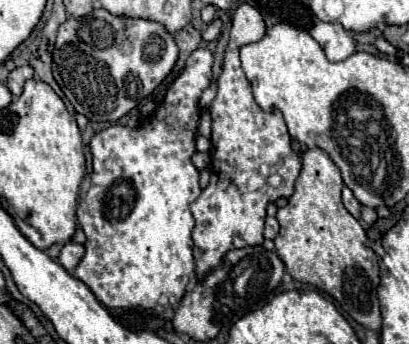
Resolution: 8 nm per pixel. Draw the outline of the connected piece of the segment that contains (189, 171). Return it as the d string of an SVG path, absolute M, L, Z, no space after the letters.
M197 48L185 64L181 76L171 84L165 94L163 106L149 118L147 126L127 128L109 126L93 136L93 172L89 178L89 188L79 202L77 222L81 224L87 242L85 256L75 268L75 276L89 286L95 298L107 308L145 308L153 312L163 310L163 300L175 308L193 278L193 240L191 232L195 228L195 218L189 206L199 198L199 172L191 164L195 152L197 124L199 124L199 96L209 86L213 66L213 54L207 48Z

